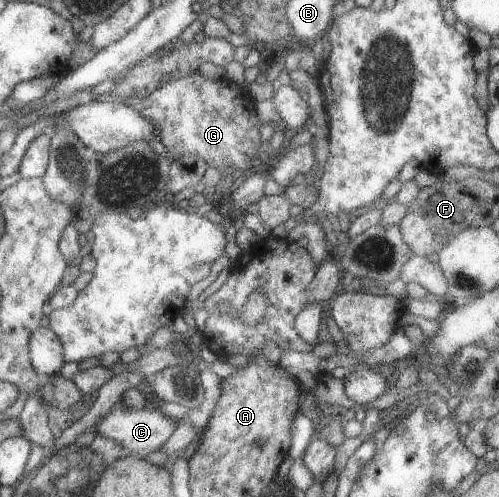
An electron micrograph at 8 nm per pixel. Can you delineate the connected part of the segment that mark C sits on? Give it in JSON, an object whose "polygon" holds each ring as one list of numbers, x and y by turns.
{"polygon":[[121,405,118,409,112,407,102,419,99,419,93,431,101,437,117,441,124,449,128,449,131,455,145,458,162,447,162,443,170,437,176,426,175,420,166,417,155,407,146,406,140,410,132,410]]}

